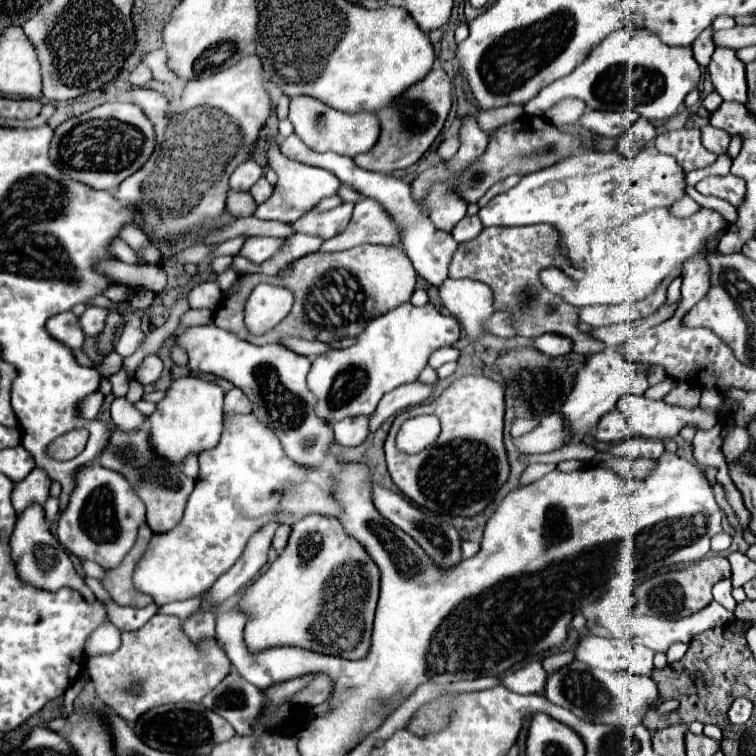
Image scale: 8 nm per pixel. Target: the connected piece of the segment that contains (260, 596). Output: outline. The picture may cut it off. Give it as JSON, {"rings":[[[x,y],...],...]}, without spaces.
{"rings":[[[307,516],[293,524],[289,544],[269,570],[257,578],[237,602],[237,608],[247,614],[243,632],[245,646],[251,652],[261,652],[277,646],[295,646],[319,654],[363,658],[371,648],[371,628],[379,598],[379,568],[369,558],[367,550],[351,538],[337,518]]]}

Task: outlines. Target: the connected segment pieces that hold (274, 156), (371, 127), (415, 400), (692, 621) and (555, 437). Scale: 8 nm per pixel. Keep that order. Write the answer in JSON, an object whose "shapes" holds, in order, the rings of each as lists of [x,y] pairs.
{"shapes":[[[[277,144],[269,146],[267,156],[269,156],[269,166],[277,172],[279,180],[275,184],[273,196],[267,202],[263,202],[261,206],[257,206],[255,216],[261,218],[261,220],[279,220],[279,222],[293,224],[303,214],[313,210],[323,198],[335,196],[339,186],[341,186],[341,182],[339,182],[339,178],[335,178],[335,174],[331,174],[331,172],[327,172],[323,168],[313,168],[313,166],[307,166],[307,164],[301,164],[301,162],[295,162],[295,160],[283,156],[279,152]]],[[[295,96],[291,98],[289,106],[289,120],[293,122],[295,134],[315,152],[337,152],[349,158],[357,154],[369,152],[379,140],[379,120],[375,114],[361,112],[361,114],[345,114],[335,108],[329,108],[317,98],[311,96]]],[[[411,382],[403,384],[389,394],[385,394],[375,410],[375,414],[369,416],[369,430],[375,432],[389,416],[397,414],[399,410],[405,410],[409,406],[425,402],[433,392],[433,384],[421,384],[421,382]]],[[[711,602],[703,612],[695,612],[681,620],[651,618],[651,616],[633,616],[627,626],[627,636],[641,646],[647,646],[655,652],[667,652],[675,642],[691,642],[691,638],[711,626],[725,626],[733,622],[733,612],[725,610],[721,604]]],[[[551,414],[543,418],[531,432],[519,438],[513,438],[513,444],[521,454],[553,452],[553,450],[559,450],[567,442],[569,442],[567,426],[559,414]]]]}

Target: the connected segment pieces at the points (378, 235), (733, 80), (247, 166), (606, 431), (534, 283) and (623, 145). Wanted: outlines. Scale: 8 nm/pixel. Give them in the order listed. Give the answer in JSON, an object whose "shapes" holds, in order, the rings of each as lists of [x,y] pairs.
{"shapes":[[[[361,198],[355,204],[353,218],[345,232],[325,240],[321,252],[339,252],[359,244],[401,246],[399,226],[393,222],[389,212],[373,198]]],[[[715,48],[709,74],[715,90],[723,100],[745,102],[747,98],[747,82],[745,82],[745,64],[737,58],[735,50]]],[[[247,160],[247,162],[239,164],[235,168],[235,172],[231,174],[231,180],[229,180],[231,190],[243,190],[243,192],[247,192],[247,190],[251,190],[251,186],[261,176],[263,176],[263,168],[255,160]]],[[[611,410],[599,420],[597,432],[593,430],[593,436],[601,442],[619,442],[631,436],[631,430],[627,430],[627,422],[623,422],[623,414],[619,414],[619,410]]],[[[531,224],[531,226],[517,226],[517,228],[485,228],[475,240],[463,242],[457,246],[451,266],[449,278],[471,278],[487,284],[493,290],[493,304],[499,312],[509,312],[513,328],[517,336],[537,338],[541,334],[553,332],[565,336],[573,342],[573,352],[591,356],[605,350],[605,344],[589,338],[577,330],[577,308],[567,304],[557,294],[549,292],[541,280],[539,272],[549,266],[559,266],[571,278],[583,278],[583,270],[575,268],[569,258],[563,254],[559,246],[559,230],[549,224]]],[[[639,118],[617,142],[617,152],[621,152],[627,158],[635,158],[653,138],[657,136],[653,124],[645,118]]]]}

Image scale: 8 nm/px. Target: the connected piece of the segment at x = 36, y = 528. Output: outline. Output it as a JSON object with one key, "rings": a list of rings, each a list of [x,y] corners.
{"rings":[[[31,506],[31,510],[27,510],[27,514],[23,514],[23,518],[17,518],[15,530],[9,540],[9,548],[11,548],[11,560],[15,564],[15,570],[17,570],[17,576],[21,582],[31,584],[33,588],[39,588],[39,590],[49,590],[49,592],[55,592],[61,588],[73,588],[73,590],[81,592],[87,600],[95,598],[93,592],[89,590],[89,586],[85,584],[83,576],[79,576],[77,570],[73,568],[73,562],[67,556],[67,552],[63,550],[63,546],[49,532],[41,506]]]}

